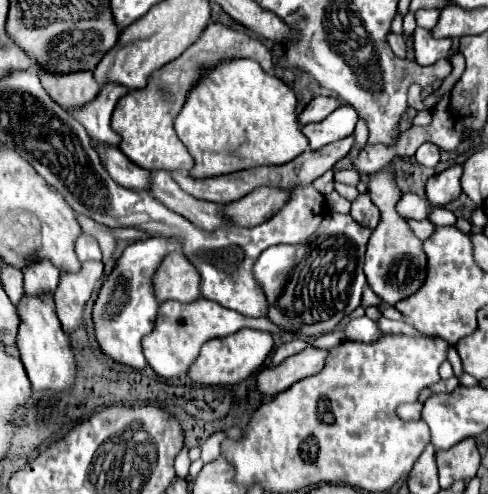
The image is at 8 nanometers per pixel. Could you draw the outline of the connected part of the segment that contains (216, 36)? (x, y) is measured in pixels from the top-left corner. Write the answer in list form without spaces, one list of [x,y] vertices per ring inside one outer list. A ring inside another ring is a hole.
[[[220,22],[208,24],[208,28],[204,30],[204,34],[198,38],[196,44],[192,44],[180,58],[168,62],[166,66],[162,66],[148,78],[146,88],[128,92],[124,98],[118,100],[118,104],[114,108],[114,116],[112,116],[112,128],[116,134],[122,136],[120,150],[134,164],[140,164],[140,168],[146,168],[146,170],[190,172],[194,168],[192,154],[178,140],[172,122],[174,122],[176,114],[180,112],[188,90],[192,88],[190,82],[196,82],[206,72],[206,68],[212,68],[220,60],[228,60],[228,58],[252,58],[266,72],[274,66],[270,50],[258,38],[252,38],[252,36],[248,36],[236,28],[224,26]]]

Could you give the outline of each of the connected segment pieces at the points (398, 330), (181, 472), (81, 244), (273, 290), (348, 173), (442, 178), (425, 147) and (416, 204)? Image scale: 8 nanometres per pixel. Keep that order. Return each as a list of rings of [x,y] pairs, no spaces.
[[[383,316],[377,321],[378,327],[385,334],[401,334],[408,336],[421,335],[416,329],[407,325],[403,321],[395,321],[384,318]]]
[[[182,450],[182,452],[176,456],[176,462],[174,462],[176,476],[178,476],[178,478],[186,478],[186,476],[188,476],[188,466],[190,466],[188,450]]]
[[[82,233],[76,240],[75,250],[81,262],[86,260],[101,261],[102,259],[102,253],[97,241],[87,234]]]
[[[328,214],[320,222],[320,228],[312,242],[294,244],[294,246],[272,246],[260,254],[254,264],[254,280],[260,282],[262,292],[266,296],[268,312],[266,316],[282,330],[304,336],[320,336],[332,332],[344,316],[356,310],[362,302],[362,290],[366,286],[366,276],[362,272],[364,266],[364,250],[370,238],[370,230],[360,226],[348,214]]]
[[[336,170],[336,172],[334,172],[334,180],[336,180],[336,182],[350,184],[350,186],[358,186],[360,174],[354,172],[354,170]]]
[[[452,166],[440,174],[434,174],[426,182],[426,200],[430,202],[432,208],[446,206],[448,202],[452,202],[460,196],[460,192],[462,192],[460,176],[462,176],[462,168]]]
[[[422,144],[418,150],[416,150],[416,162],[422,164],[422,166],[430,166],[434,168],[438,162],[440,162],[440,148],[436,144]]]
[[[408,192],[396,204],[396,212],[402,218],[406,218],[406,220],[410,220],[410,218],[424,220],[426,218],[426,200],[420,198],[420,196],[416,196],[416,194],[412,194],[412,192]]]

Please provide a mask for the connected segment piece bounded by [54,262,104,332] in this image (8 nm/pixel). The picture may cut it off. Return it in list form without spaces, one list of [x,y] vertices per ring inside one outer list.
[[[84,262],[78,274],[62,274],[58,290],[54,294],[56,316],[64,332],[76,332],[82,326],[86,302],[104,278],[102,262]]]

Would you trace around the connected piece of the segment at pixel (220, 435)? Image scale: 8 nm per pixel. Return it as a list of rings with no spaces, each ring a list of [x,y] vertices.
[[[216,432],[216,434],[212,434],[202,446],[200,446],[200,450],[202,450],[202,460],[204,462],[214,462],[216,458],[218,458],[218,454],[220,454],[220,442],[224,440],[226,436],[224,436],[224,432]]]

